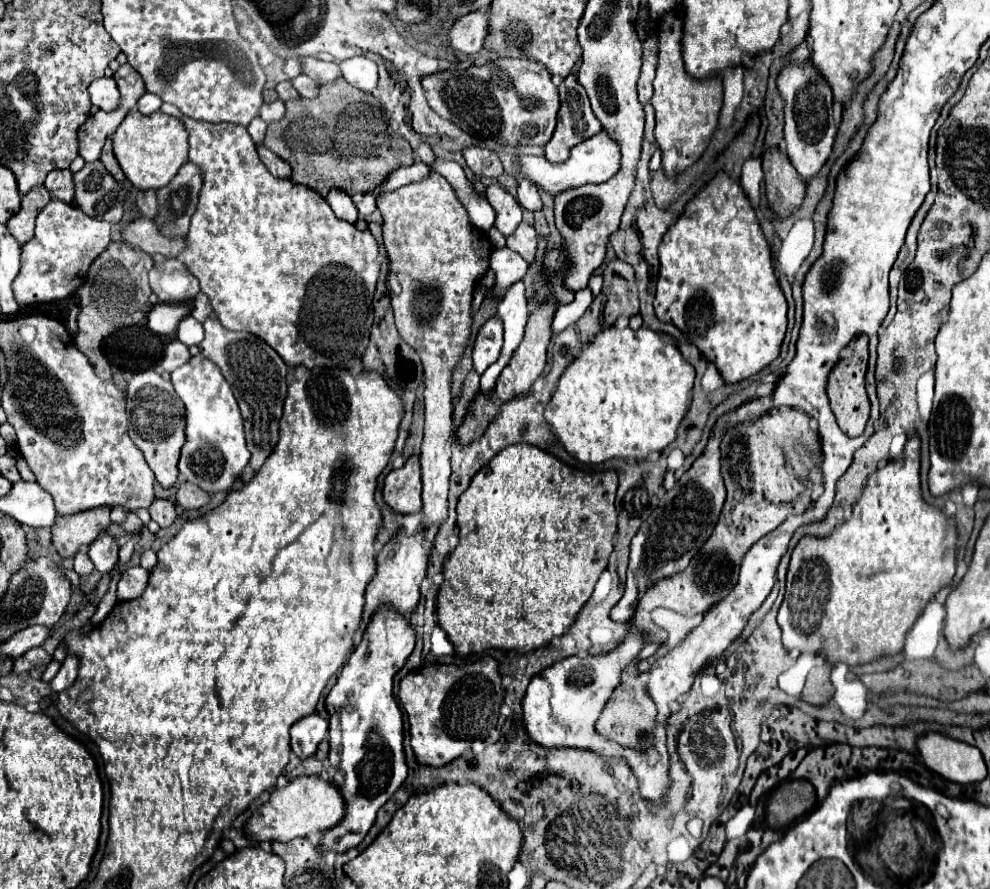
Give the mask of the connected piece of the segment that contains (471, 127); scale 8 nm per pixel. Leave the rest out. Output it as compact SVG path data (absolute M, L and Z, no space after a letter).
M502 58L488 62L484 66L470 66L458 72L440 72L424 76L422 88L430 108L442 118L456 124L460 130L468 132L472 138L476 140L492 138L500 144L510 144L510 146L544 146L552 138L556 126L556 114L560 108L558 88L552 84L548 70L532 60Z

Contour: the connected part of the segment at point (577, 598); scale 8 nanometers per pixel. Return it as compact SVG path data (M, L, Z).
M512 444L504 448L504 452L496 454L490 462L488 468L482 468L474 478L468 490L460 496L458 500L458 528L460 528L460 542L458 546L450 552L446 564L444 564L444 582L440 586L438 594L438 626L442 626L454 644L456 654L468 656L468 654L478 654L486 648L502 648L502 650L518 650L518 652L530 652L534 648L540 648L548 644L554 636L562 636L568 626L574 622L576 614L580 608L588 602L592 596L594 584L600 578L602 570L608 566L608 558L612 554L612 536L616 534L616 508L614 508L614 496L618 490L618 476L614 470L604 470L604 472L584 472L576 470L556 456L538 450L532 444Z

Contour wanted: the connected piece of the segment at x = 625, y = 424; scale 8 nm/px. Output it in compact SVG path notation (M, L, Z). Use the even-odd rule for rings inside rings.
M616 326L612 328L604 328L604 332L600 332L596 336L596 340L592 344L588 344L578 358L574 358L574 362L564 370L564 374L560 376L560 382L558 382L558 388L556 392L552 394L552 400L550 404L546 406L546 412L544 412L544 418L548 420L548 424L552 426L554 434L560 438L560 442L564 444L564 448L576 456L580 462L586 462L586 464L600 464L608 458L646 458L650 452L662 452L668 444L674 442L676 438L676 428L680 424L680 420L686 416L688 412L688 398L690 398L690 392L692 392L692 386L694 386L694 366L682 356L682 352L678 350L678 346L674 342L664 342L660 338L660 334L652 332L650 328L640 328L640 330L632 330L632 328L624 328L624 330L618 330Z

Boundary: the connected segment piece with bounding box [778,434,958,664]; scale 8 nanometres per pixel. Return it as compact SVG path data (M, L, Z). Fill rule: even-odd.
M912 434L902 456L890 460L868 478L862 498L854 504L852 516L828 536L802 536L796 544L786 576L786 596L778 610L782 642L794 652L824 652L828 662L864 664L904 648L906 632L912 628L926 602L944 586L950 586L956 572L958 530L942 508L928 504L920 488L920 436Z

